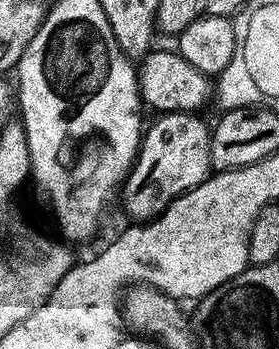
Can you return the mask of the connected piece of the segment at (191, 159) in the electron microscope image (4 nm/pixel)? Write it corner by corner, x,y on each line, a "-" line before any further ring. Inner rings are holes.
163,112
158,117
159,121
149,122
145,130
141,145
138,146
138,158
134,160
134,167
130,170
128,189
134,198
130,201
130,209
138,219
155,219
162,216
179,199
200,187
212,175
210,164
210,131
211,126
205,125
198,118
197,112
193,113
168,113

